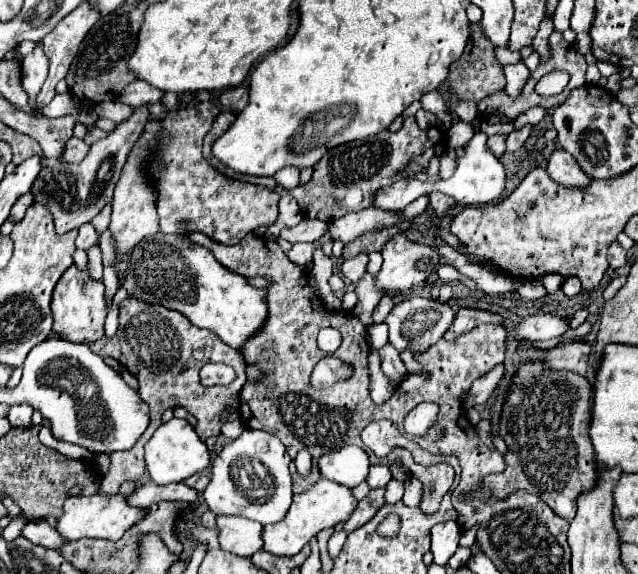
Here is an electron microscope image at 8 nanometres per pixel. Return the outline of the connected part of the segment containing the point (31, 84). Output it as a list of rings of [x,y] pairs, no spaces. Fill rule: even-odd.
[[[38,42],[36,48],[22,60],[22,86],[26,86],[26,92],[30,94],[30,108],[36,116],[42,116],[36,106],[36,94],[48,76],[48,66],[50,62],[42,50],[42,42]]]

